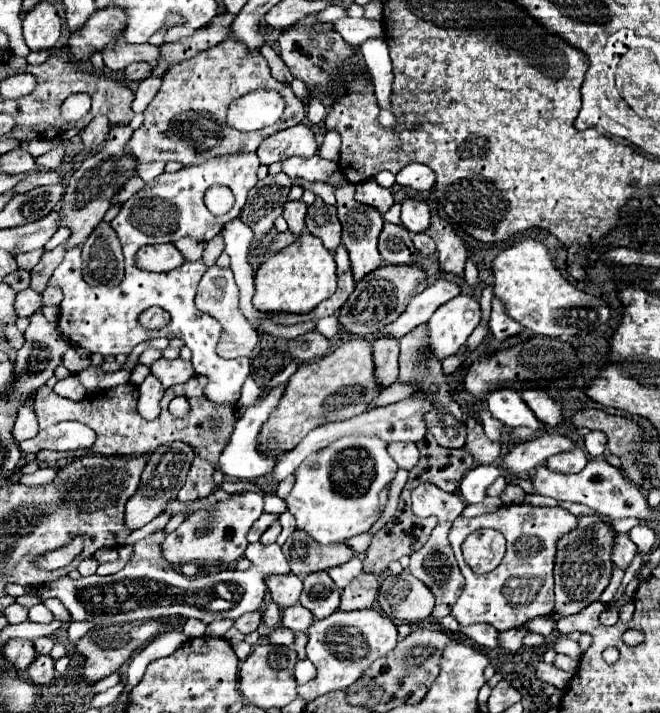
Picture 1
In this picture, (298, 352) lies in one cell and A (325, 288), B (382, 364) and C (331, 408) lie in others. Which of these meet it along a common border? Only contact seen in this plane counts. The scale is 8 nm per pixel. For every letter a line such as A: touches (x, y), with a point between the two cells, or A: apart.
A: apart
B: apart
C: touches (313, 358)

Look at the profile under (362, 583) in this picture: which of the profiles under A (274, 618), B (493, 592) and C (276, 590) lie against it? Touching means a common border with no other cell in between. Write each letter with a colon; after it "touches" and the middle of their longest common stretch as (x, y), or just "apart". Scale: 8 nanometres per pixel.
A: apart
B: apart
C: apart

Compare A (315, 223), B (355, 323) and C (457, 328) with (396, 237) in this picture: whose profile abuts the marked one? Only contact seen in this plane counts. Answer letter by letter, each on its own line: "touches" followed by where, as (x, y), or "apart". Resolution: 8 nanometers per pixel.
A: apart
B: touches (400, 264)
C: apart

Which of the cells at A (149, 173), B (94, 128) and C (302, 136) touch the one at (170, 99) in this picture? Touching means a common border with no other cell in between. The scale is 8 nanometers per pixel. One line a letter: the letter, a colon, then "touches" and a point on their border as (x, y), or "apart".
A: touches (152, 161)
B: apart
C: touches (277, 132)

